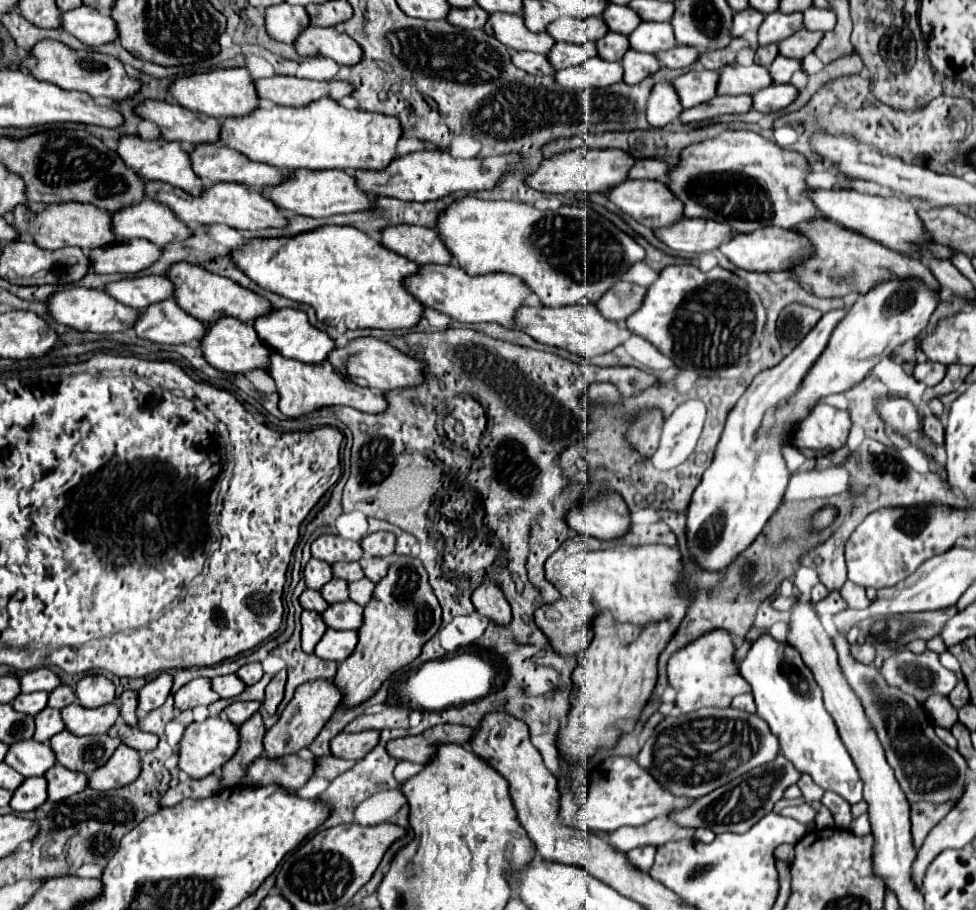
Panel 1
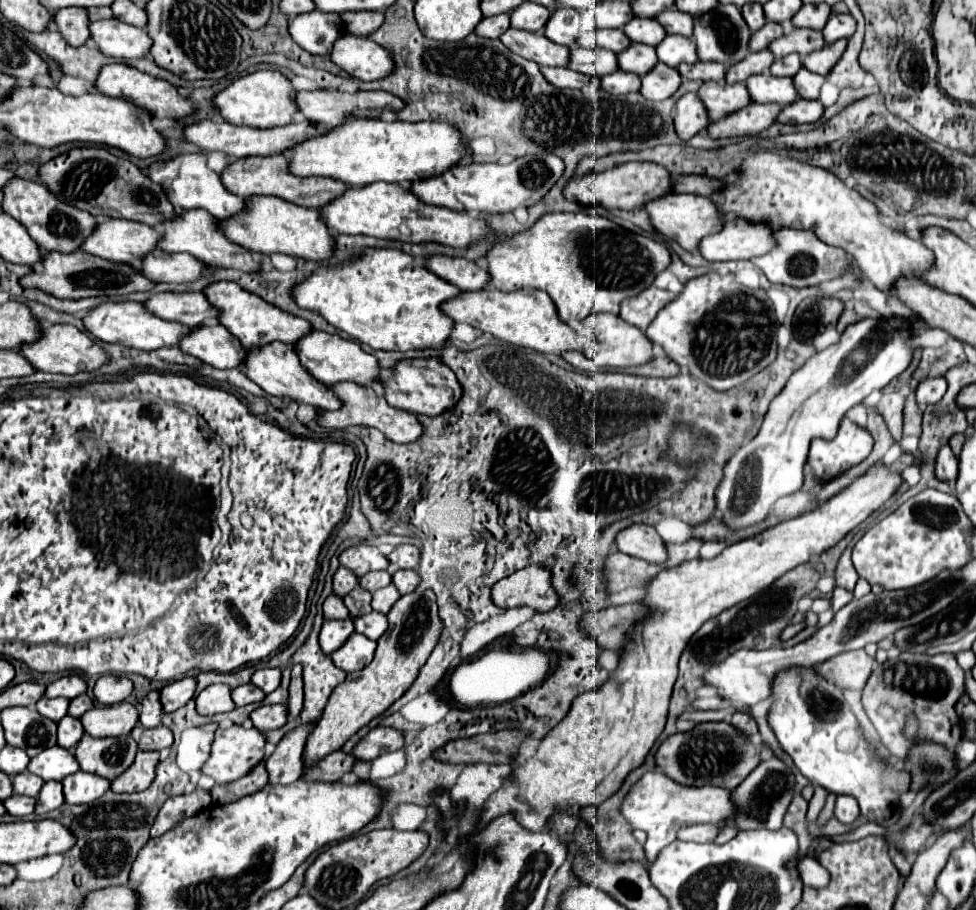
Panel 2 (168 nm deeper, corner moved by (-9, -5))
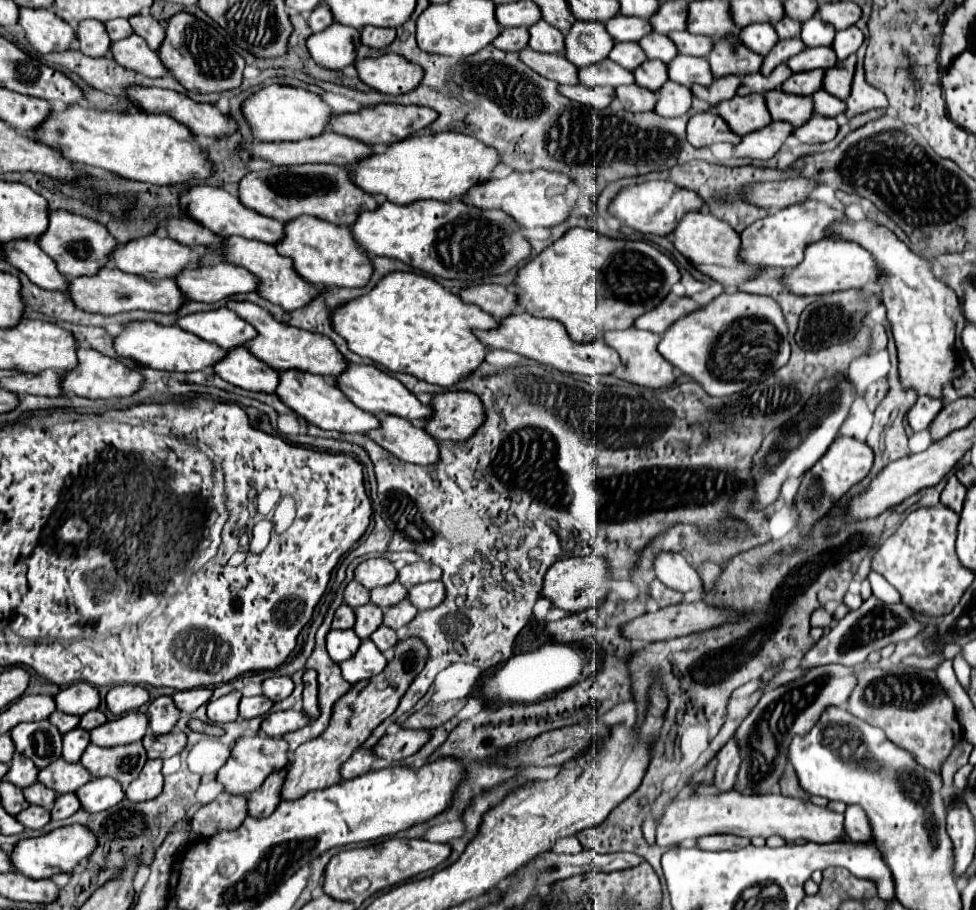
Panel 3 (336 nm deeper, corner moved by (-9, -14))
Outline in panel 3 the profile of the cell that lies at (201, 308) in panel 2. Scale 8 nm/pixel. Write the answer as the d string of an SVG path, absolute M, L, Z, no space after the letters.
M226 307L182 317L178 319L178 325L184 331L202 337L204 341L220 345L222 349L234 349L246 345L258 335L250 323L246 323Z

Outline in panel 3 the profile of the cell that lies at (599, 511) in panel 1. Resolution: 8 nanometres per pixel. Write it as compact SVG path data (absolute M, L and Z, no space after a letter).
M660 553L654 561L656 577L670 589L688 593L690 589L700 589L702 579L696 569L680 553Z

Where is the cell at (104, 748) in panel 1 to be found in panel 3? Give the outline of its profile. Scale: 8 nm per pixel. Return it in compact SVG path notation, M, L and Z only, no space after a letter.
M140 741L108 749L90 743L80 763L90 771L92 777L112 777L126 787L140 775L146 763L146 749Z

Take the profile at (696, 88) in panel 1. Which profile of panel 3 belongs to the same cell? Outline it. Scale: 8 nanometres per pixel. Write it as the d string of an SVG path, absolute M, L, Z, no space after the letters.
M736 95L734 99L722 101L716 109L718 109L718 115L738 135L748 135L756 129L770 125L772 121L764 95L746 95L746 97Z

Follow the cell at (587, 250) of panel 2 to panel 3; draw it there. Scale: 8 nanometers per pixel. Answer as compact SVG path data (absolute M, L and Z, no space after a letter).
M570 229L562 239L546 247L538 257L534 257L524 269L518 271L516 287L522 291L518 295L520 311L526 311L534 317L558 319L572 341L590 343L600 341L606 331L628 329L634 321L652 311L662 303L662 299L670 293L672 285L680 281L680 271L672 263L670 257L660 253L646 241L624 241L610 239L592 229Z

